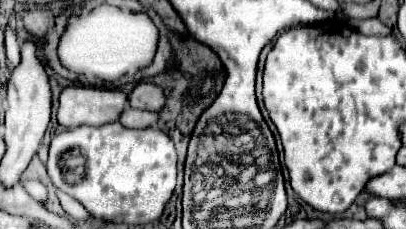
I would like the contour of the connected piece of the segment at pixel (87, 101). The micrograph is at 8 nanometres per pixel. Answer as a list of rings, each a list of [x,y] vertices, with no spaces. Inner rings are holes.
[[[71,85],[65,87],[59,99],[57,119],[63,127],[73,129],[79,125],[105,125],[119,121],[127,107],[127,93],[119,89],[99,89]]]

